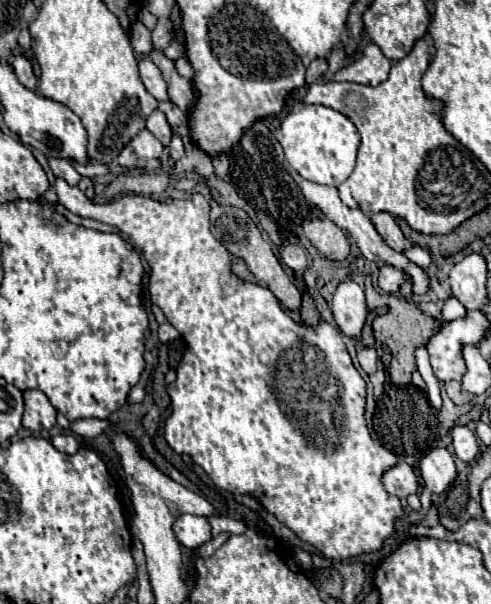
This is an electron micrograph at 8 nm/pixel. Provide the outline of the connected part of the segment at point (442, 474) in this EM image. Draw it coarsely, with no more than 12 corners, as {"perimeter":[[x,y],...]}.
{"perimeter":[[445,448],[419,462],[427,490],[441,494],[457,476]]}

